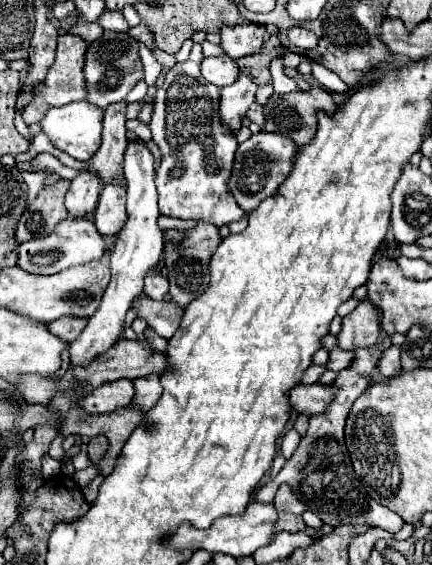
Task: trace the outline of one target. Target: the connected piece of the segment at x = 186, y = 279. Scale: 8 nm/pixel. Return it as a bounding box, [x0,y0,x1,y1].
[167,222,221,306]

